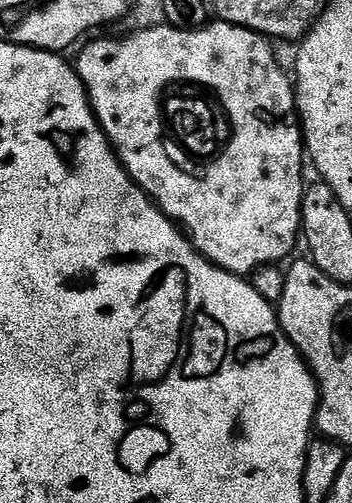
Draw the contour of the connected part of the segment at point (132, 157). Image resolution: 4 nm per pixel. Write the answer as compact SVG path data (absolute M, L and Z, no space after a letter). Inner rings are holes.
M219 20L209 21L207 24L198 27L196 30L178 30L170 25L150 28L149 30L137 29L134 34L128 34L125 38L100 38L92 42L74 61L76 75L84 86L84 93L88 96L88 105L92 107L92 114L96 122L102 128L102 132L108 137L112 150L116 153L116 159L124 165L124 170L130 175L132 181L160 207L165 216L175 222L177 227L190 239L196 251L201 256L213 262L221 270L228 270L231 274L248 276L251 270L260 270L263 266L272 266L283 258L293 257L292 249L296 246L296 238L301 237L301 210L306 189L304 182L304 162L306 166L306 147L304 145L304 132L296 109L296 87L293 79L276 63L276 54L271 50L269 39L263 34L256 34L241 26L235 26L229 22ZM176 78L192 78L192 82L208 82L208 86L216 86L220 94L224 94L224 102L228 102L228 110L232 110L232 118L236 118L236 142L232 142L232 150L222 150L208 166L208 171L196 179L196 156L197 148L190 148L190 142L182 138L182 132L174 132L174 124L170 120L162 120L166 116L166 110L170 109L170 96L162 94L158 98L160 108L156 108L156 94L160 94L160 86L164 82L176 82Z

